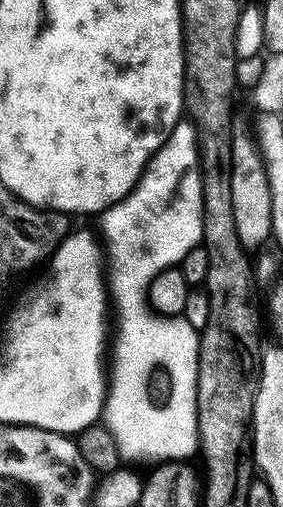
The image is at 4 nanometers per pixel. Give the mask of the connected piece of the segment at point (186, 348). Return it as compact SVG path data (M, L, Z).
M182 119L176 124L174 127L174 131L170 134L170 136L166 139L166 143L162 143L162 147L154 154L153 157L148 161L148 166L145 167L143 175L140 177L140 182L132 189L132 192L126 194L125 197L116 205L112 205L109 209L104 210L102 216L99 218L100 221L100 233L104 236L104 243L102 241L102 249L106 254L106 289L110 294L110 301L116 304L116 338L111 338L110 341L110 380L106 385L106 396L104 399L104 411L102 414L102 425L105 429L108 429L110 435L113 436L114 443L116 444L117 451L120 455L120 458L123 462L132 463L128 461L152 461L151 463L163 463L166 461L184 461L188 459L188 456L195 456L197 451L199 450L199 433L197 431L197 357L200 354L200 339L199 332L194 329L190 323L186 323L183 319L183 316L171 317L168 314L161 314L153 310L151 304L149 304L148 299L148 288L150 287L150 283L154 279L155 275L158 275L159 271L164 271L166 269L171 269L174 266L177 266L181 259L188 254L193 247L201 244L203 240L203 231L204 231L204 208L202 207L202 197L201 197L201 177L200 177L200 165L199 165L199 146L198 146L198 138L196 136L196 126L192 124L191 120Z

